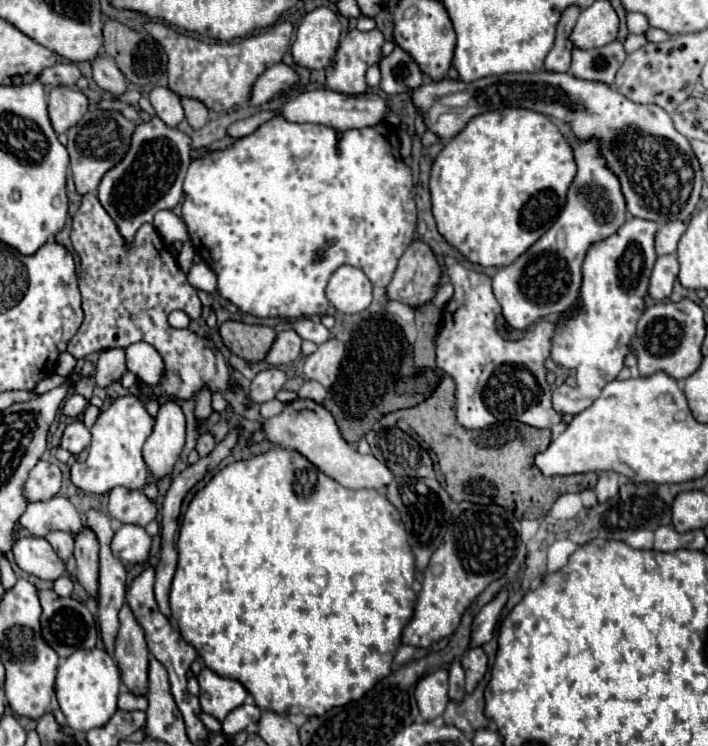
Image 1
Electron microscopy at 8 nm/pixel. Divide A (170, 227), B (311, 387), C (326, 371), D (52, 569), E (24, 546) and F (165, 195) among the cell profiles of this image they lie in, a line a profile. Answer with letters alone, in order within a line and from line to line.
A
B
C
D E
F

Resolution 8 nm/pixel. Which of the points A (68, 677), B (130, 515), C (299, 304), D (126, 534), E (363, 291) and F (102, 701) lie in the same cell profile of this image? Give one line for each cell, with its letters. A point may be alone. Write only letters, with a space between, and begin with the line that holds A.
A F
B
C
D
E

